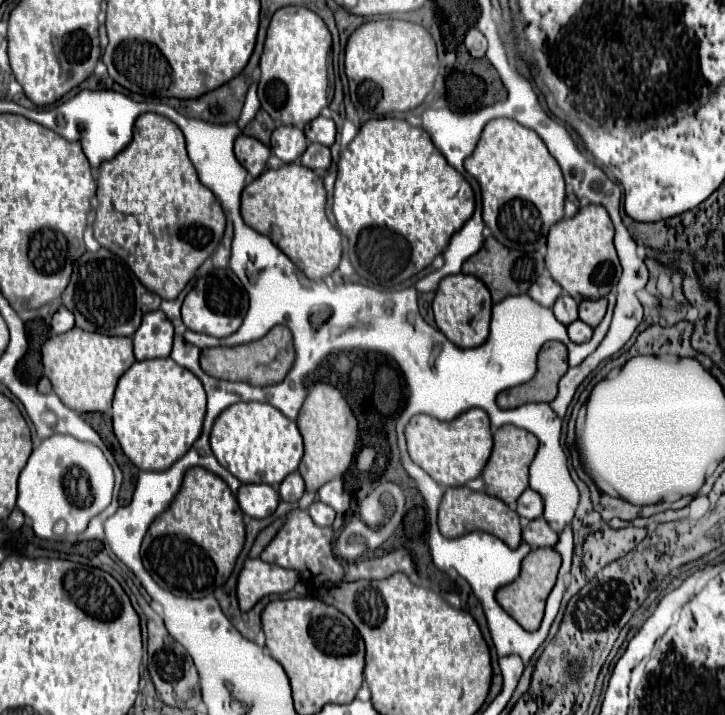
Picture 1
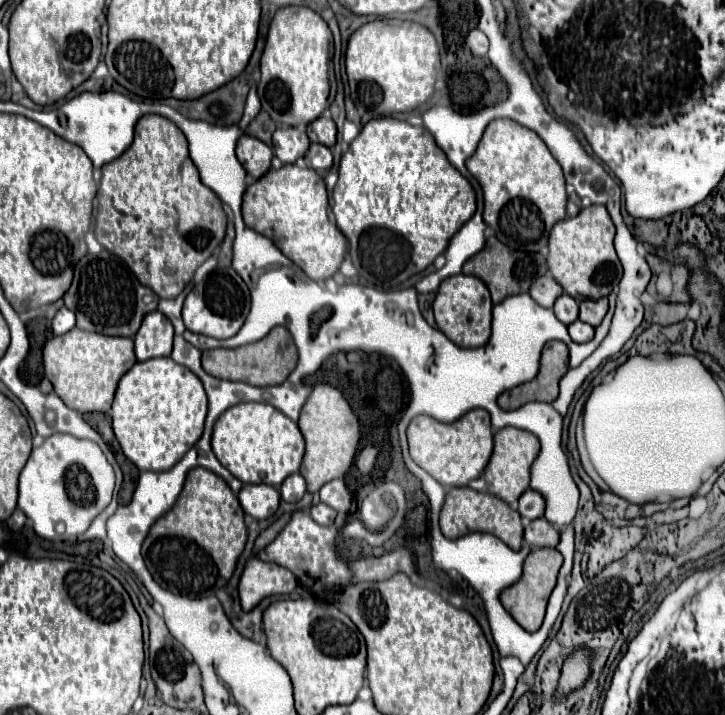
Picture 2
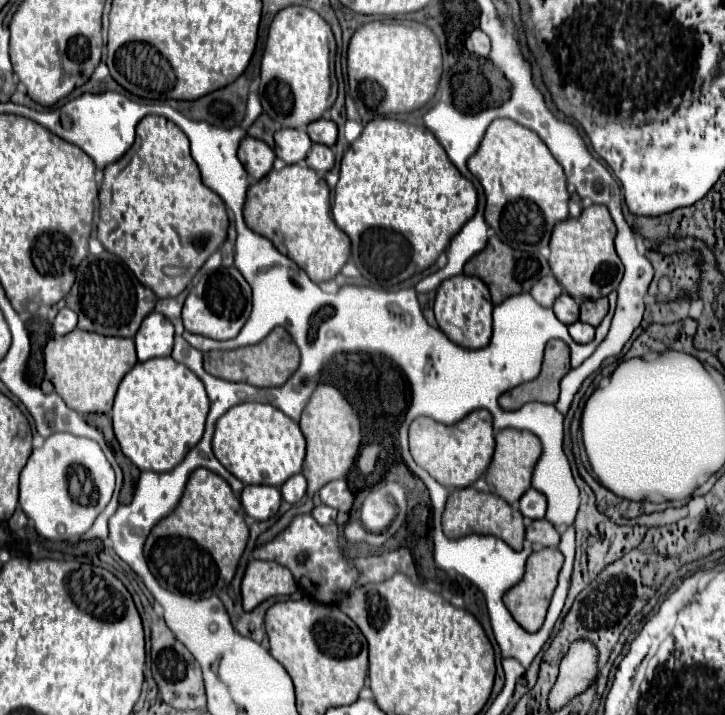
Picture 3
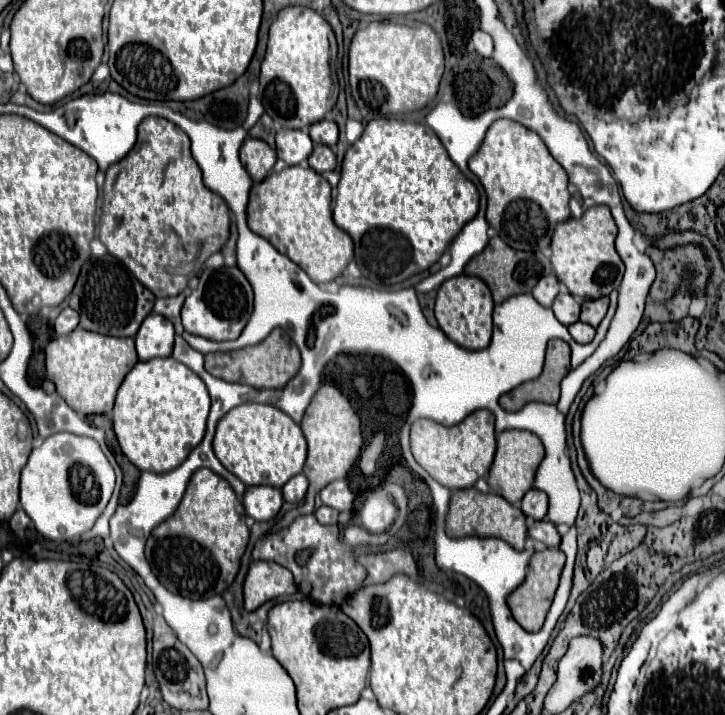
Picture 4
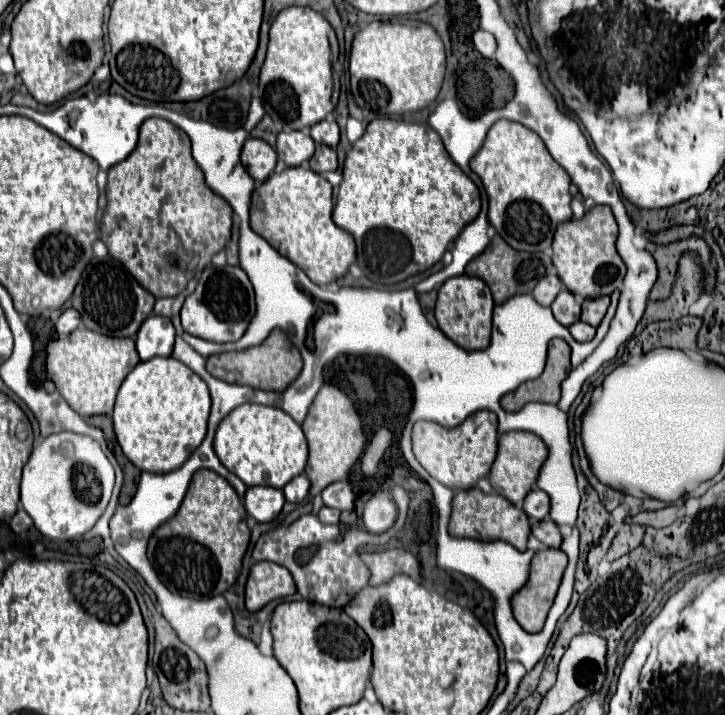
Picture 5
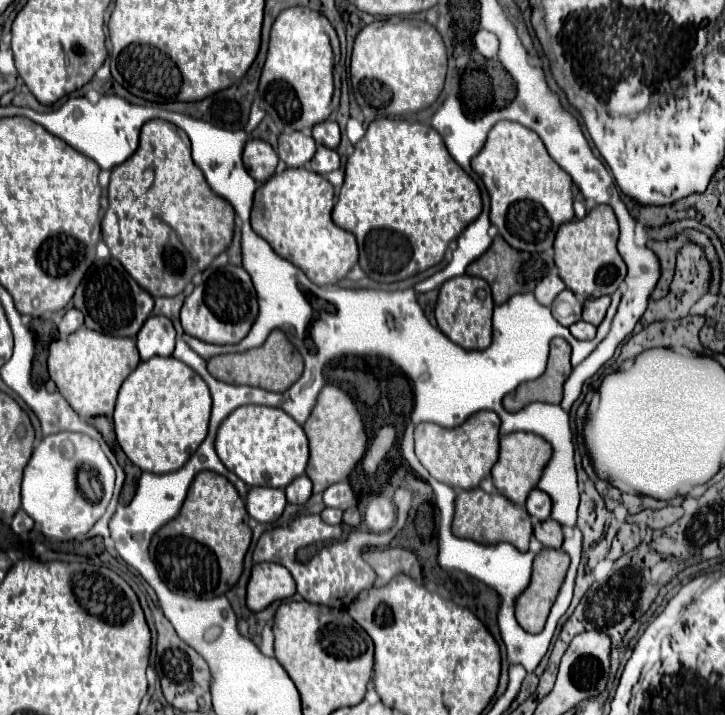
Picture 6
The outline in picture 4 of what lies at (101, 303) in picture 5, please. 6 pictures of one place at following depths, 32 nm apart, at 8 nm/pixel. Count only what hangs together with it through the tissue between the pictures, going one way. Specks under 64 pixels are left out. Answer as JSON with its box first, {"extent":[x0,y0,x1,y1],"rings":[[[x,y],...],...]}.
{"extent":[68,254,156,338],"rings":[[[104,254],[100,258],[90,256],[90,260],[84,262],[78,282],[72,290],[72,294],[68,296],[68,306],[80,314],[80,328],[98,332],[98,334],[106,334],[106,336],[130,336],[132,338],[132,336],[136,336],[142,320],[152,312],[154,300],[156,300],[156,296],[148,288],[144,288],[118,258],[114,258],[112,254]]]}

